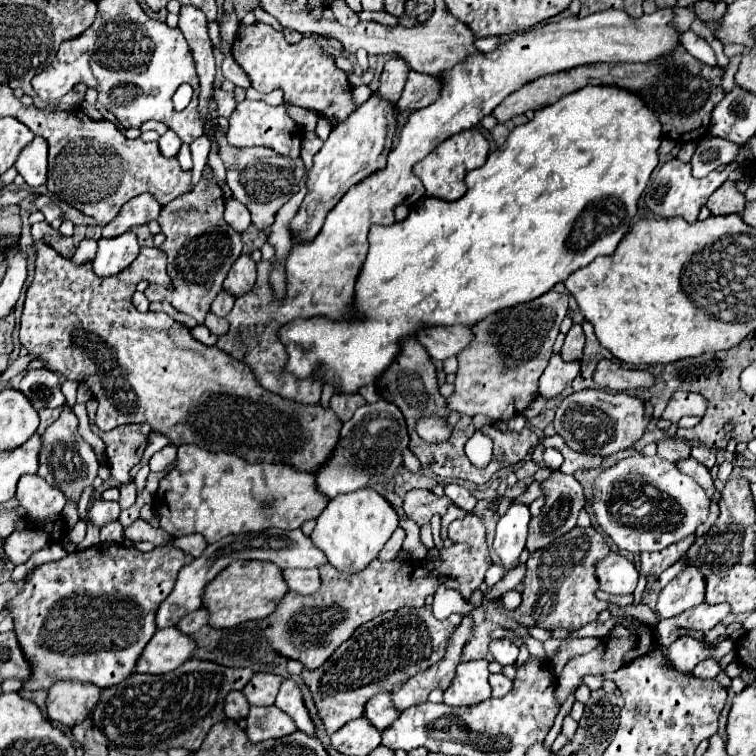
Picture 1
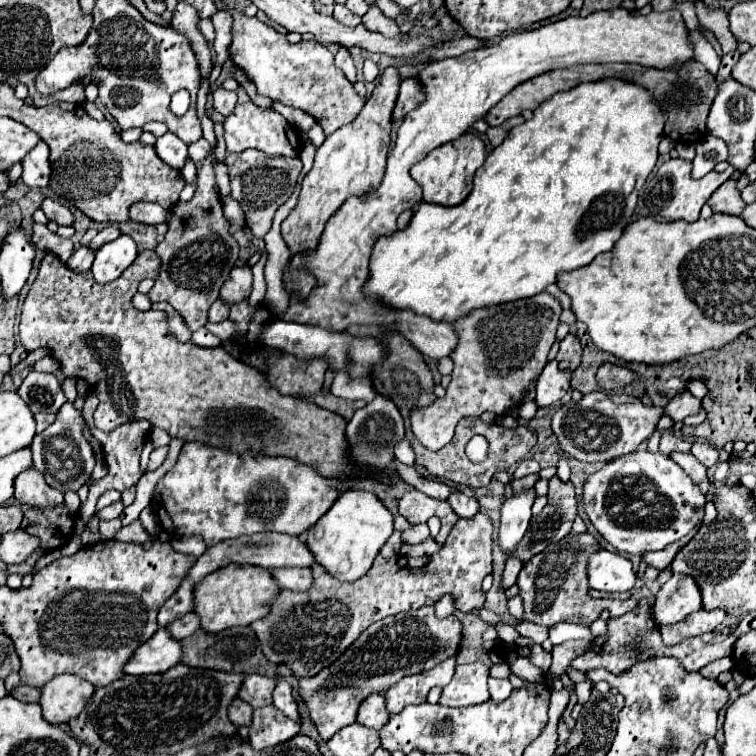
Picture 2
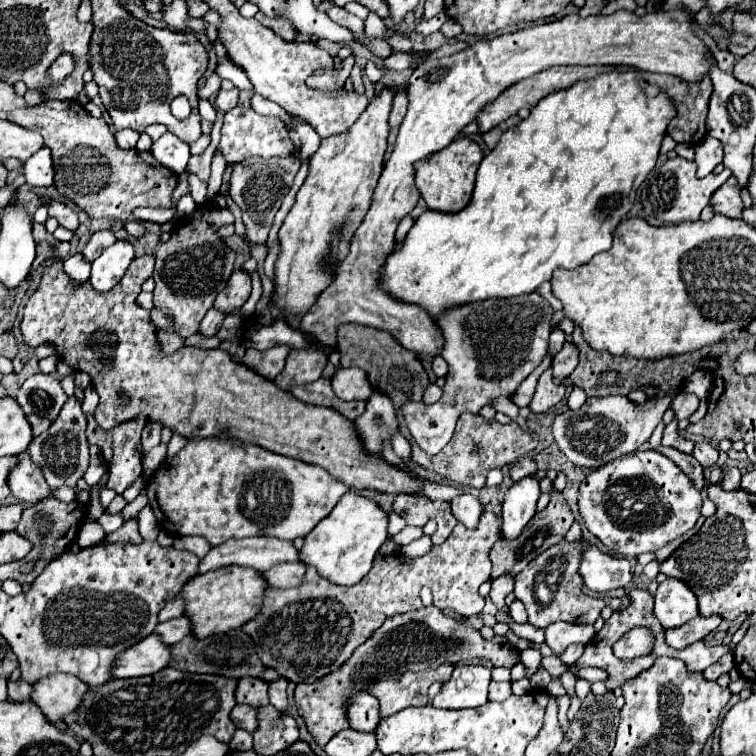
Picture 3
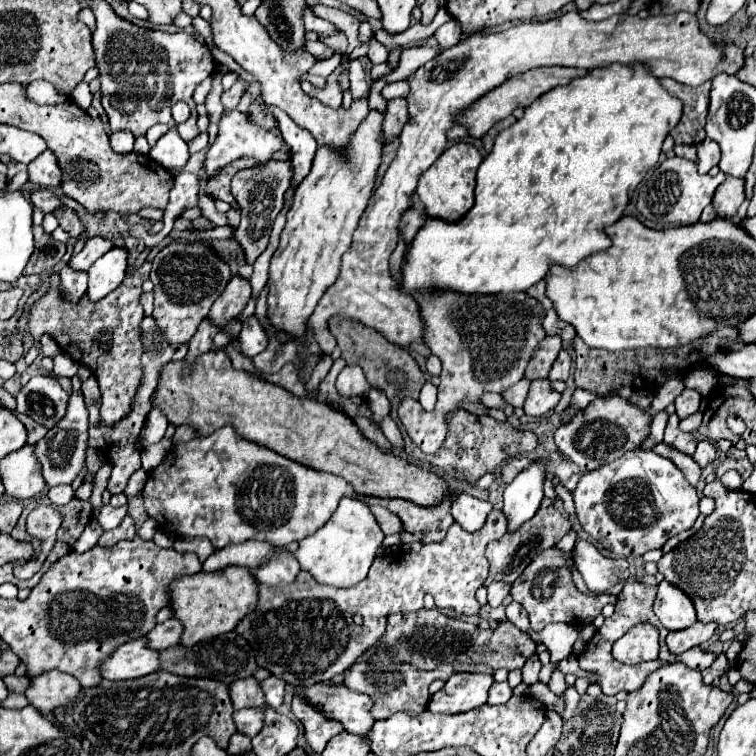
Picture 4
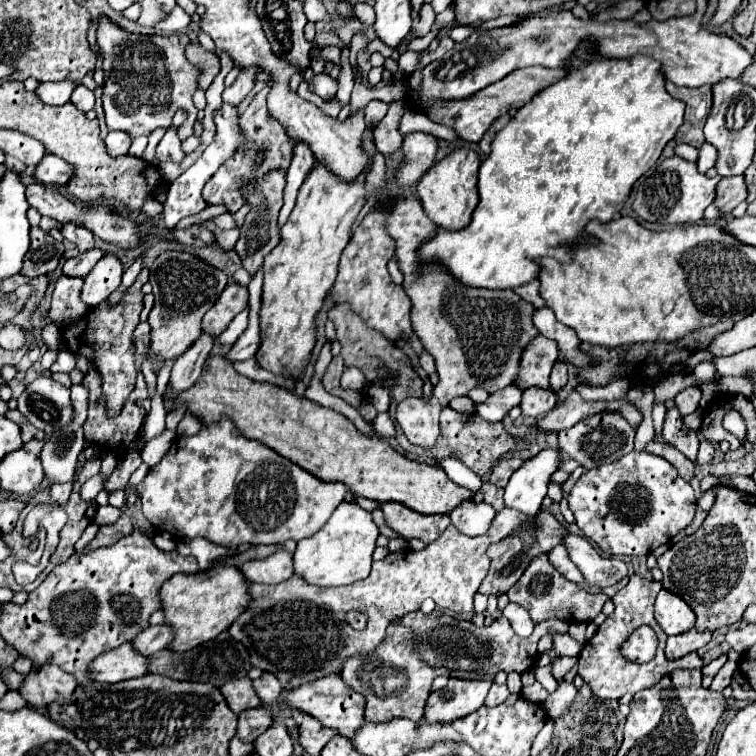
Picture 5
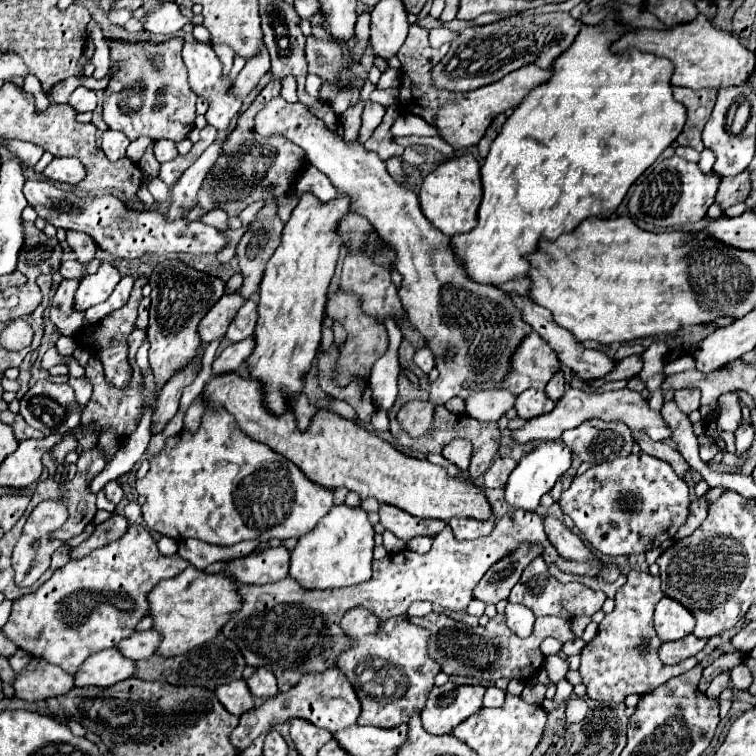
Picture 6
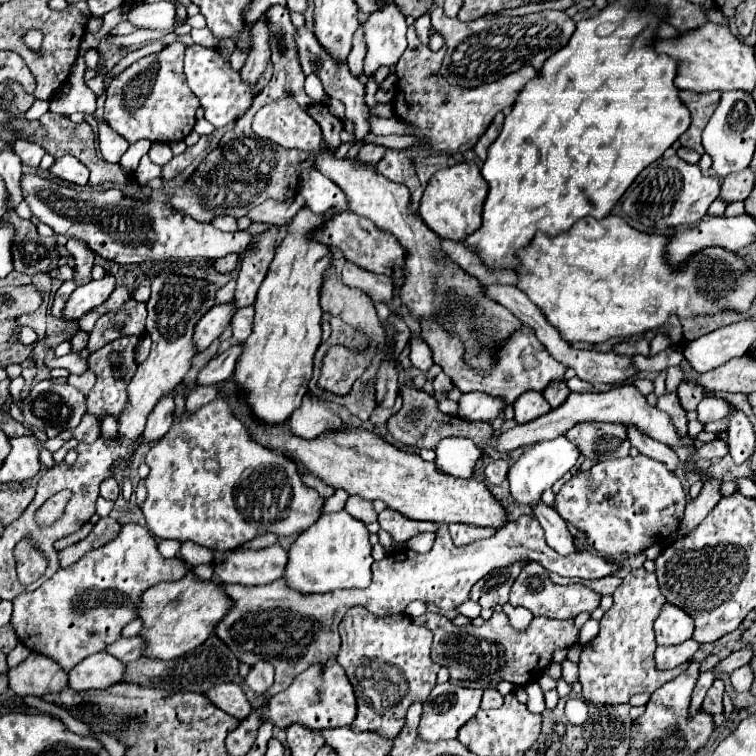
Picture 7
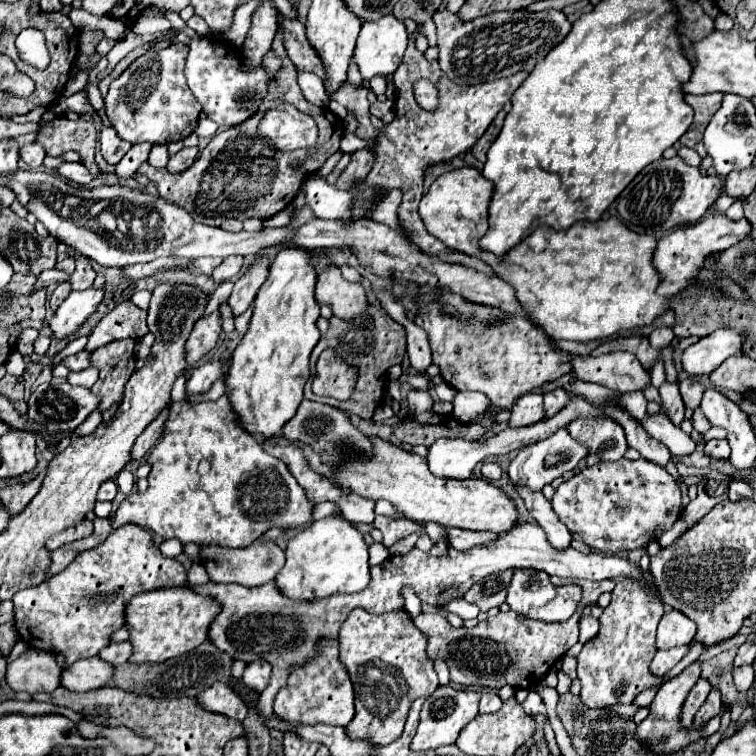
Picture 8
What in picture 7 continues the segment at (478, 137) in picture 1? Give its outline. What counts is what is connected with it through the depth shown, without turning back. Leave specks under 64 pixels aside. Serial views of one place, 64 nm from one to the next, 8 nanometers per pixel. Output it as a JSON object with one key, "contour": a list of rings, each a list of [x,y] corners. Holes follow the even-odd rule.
{"contour":[[[462,162],[458,166],[440,170],[428,182],[420,200],[420,218],[438,234],[438,238],[464,242],[482,226],[482,206],[488,194],[488,182],[482,178],[480,168],[474,162]]]}

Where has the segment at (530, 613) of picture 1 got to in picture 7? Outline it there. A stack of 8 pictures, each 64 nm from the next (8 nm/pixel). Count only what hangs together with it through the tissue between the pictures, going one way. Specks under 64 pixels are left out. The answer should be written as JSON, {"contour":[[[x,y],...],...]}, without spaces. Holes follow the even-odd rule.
{"contour":[[[530,562],[522,568],[522,572],[518,574],[516,582],[512,584],[510,590],[510,604],[512,606],[524,606],[528,608],[534,616],[546,616],[546,618],[556,618],[556,620],[566,620],[566,618],[574,618],[580,612],[592,612],[594,608],[598,608],[600,604],[600,594],[594,594],[590,588],[582,586],[582,584],[568,584],[568,586],[558,586],[552,584],[550,578],[540,578],[544,576],[544,568],[536,562]]]}

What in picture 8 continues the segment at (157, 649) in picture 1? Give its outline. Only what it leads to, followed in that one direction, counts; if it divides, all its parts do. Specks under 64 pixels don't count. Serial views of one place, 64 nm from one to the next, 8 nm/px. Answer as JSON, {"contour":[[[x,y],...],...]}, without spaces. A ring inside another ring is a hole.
{"contour":[[[92,656],[86,660],[78,660],[70,664],[68,668],[64,668],[60,686],[72,692],[96,690],[96,688],[106,686],[112,680],[112,672],[114,668],[108,662],[100,660],[98,656]]]}

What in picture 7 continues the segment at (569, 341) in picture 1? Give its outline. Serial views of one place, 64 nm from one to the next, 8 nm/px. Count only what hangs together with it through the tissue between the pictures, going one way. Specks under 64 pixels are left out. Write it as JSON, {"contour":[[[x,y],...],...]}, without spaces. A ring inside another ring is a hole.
{"contour":[[[552,382],[542,394],[544,394],[544,398],[550,402],[552,408],[558,408],[558,406],[568,398],[570,390],[568,390],[568,386],[562,384],[562,382]]]}

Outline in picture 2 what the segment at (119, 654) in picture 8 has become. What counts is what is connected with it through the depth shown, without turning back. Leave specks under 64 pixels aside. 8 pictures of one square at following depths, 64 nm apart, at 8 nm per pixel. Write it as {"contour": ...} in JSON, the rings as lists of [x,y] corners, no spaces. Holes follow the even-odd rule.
{"contour":[[[190,612],[190,614],[184,614],[182,618],[170,622],[170,626],[168,626],[166,630],[170,632],[172,638],[182,640],[182,638],[194,634],[198,628],[200,628],[200,620],[198,620],[198,616],[196,616],[194,612]]]}

